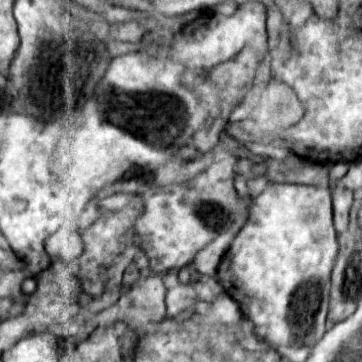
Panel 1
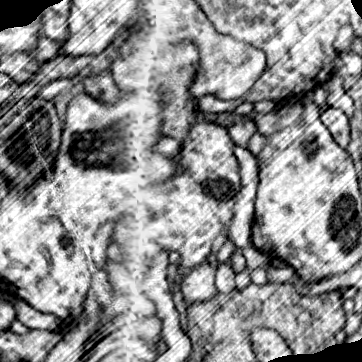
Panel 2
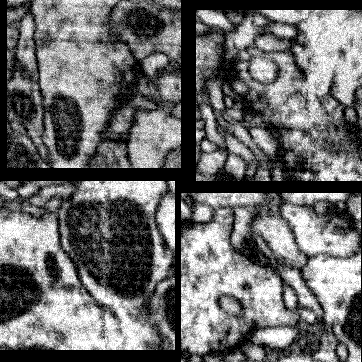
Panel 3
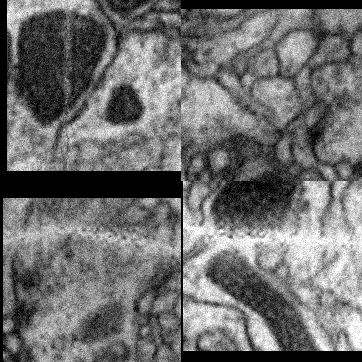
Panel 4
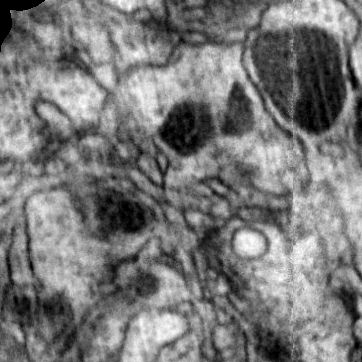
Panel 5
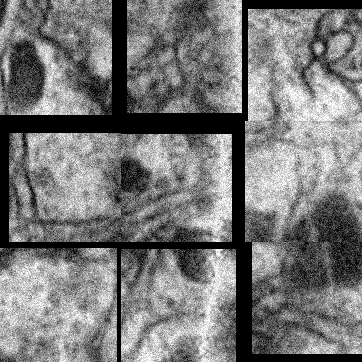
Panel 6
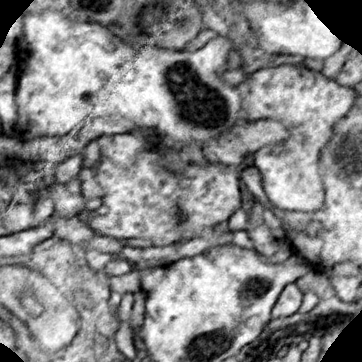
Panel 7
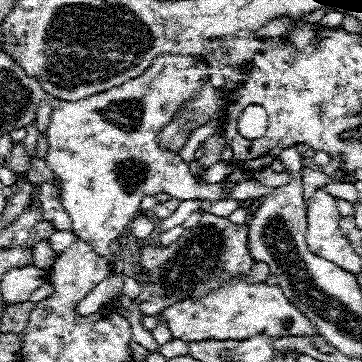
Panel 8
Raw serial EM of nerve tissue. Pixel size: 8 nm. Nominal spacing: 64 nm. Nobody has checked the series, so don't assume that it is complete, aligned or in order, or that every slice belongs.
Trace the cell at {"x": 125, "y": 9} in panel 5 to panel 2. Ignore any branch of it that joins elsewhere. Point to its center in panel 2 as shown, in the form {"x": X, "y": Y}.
{"x": 98, "y": 13}

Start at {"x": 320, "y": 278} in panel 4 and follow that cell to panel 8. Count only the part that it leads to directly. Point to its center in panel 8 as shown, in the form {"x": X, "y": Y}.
{"x": 258, "y": 351}

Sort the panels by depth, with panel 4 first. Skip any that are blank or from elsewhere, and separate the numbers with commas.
4, 8, 5, 3, 6, 1, 2, 7

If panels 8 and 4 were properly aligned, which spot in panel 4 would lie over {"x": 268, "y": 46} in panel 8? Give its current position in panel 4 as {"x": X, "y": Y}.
{"x": 45, "y": 262}

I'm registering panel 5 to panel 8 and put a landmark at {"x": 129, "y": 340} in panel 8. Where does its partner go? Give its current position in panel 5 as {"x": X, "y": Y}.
{"x": 15, "y": 156}

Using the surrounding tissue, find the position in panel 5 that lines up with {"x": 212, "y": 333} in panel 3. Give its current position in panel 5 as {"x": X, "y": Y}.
{"x": 32, "y": 141}

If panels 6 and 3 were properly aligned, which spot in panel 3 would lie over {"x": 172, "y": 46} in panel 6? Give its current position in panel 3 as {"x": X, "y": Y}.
{"x": 209, "y": 146}

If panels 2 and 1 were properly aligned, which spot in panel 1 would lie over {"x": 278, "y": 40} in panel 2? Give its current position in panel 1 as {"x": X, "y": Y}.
{"x": 323, "y": 102}

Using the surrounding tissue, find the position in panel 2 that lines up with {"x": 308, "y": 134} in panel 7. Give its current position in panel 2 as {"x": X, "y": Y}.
{"x": 191, "y": 37}

